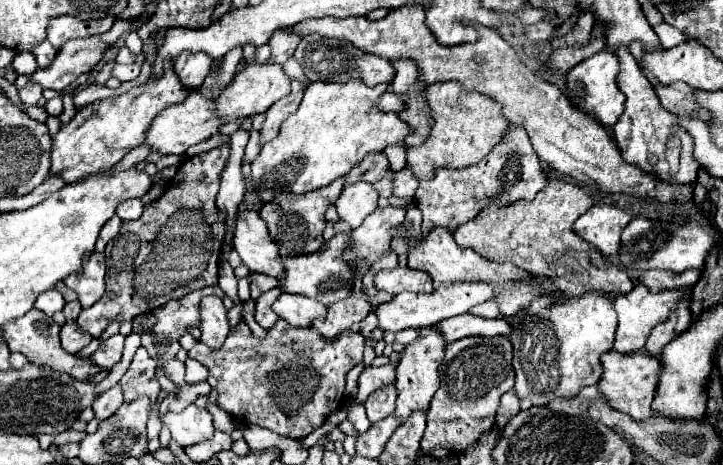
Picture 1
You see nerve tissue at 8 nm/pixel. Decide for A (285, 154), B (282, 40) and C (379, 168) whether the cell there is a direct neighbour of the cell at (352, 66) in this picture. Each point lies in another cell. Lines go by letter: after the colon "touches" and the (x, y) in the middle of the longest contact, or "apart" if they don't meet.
A: touches (349, 80)
B: touches (297, 46)
C: apart

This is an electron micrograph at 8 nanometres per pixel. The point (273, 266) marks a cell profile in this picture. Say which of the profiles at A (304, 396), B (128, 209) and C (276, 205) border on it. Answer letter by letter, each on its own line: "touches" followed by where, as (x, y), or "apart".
A: apart
B: apart
C: touches (269, 234)

